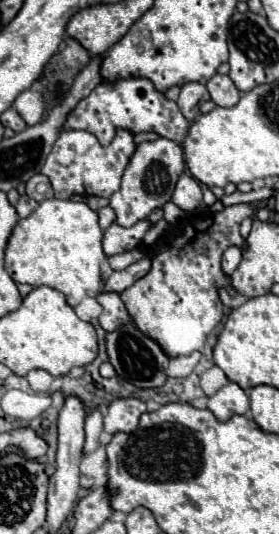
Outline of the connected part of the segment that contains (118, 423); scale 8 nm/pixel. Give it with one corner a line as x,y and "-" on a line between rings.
117,398
113,400
103,416
105,432
133,432
139,424
139,416
147,410
145,402
139,398

